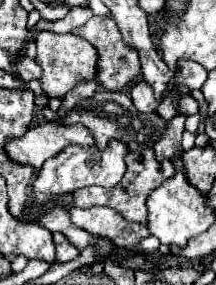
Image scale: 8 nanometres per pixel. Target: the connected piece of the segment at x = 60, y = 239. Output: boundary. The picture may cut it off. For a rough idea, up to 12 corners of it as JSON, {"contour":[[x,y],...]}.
{"contour":[[53,233],[57,263],[71,261],[79,251],[61,233]]}

